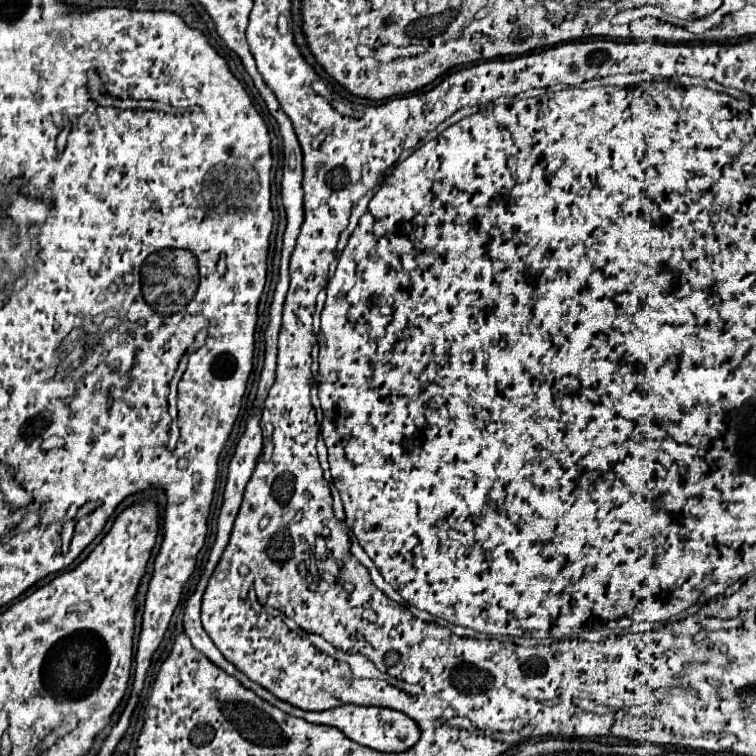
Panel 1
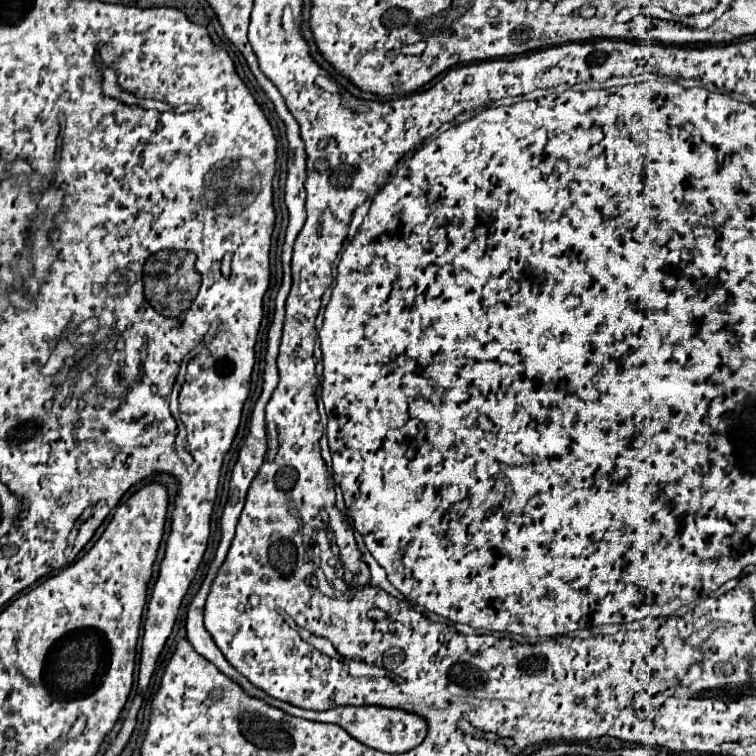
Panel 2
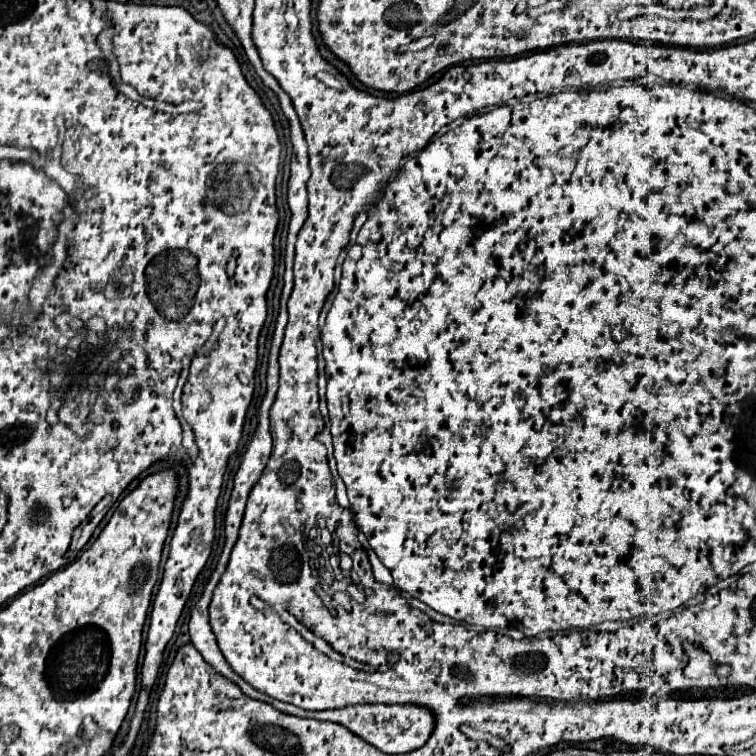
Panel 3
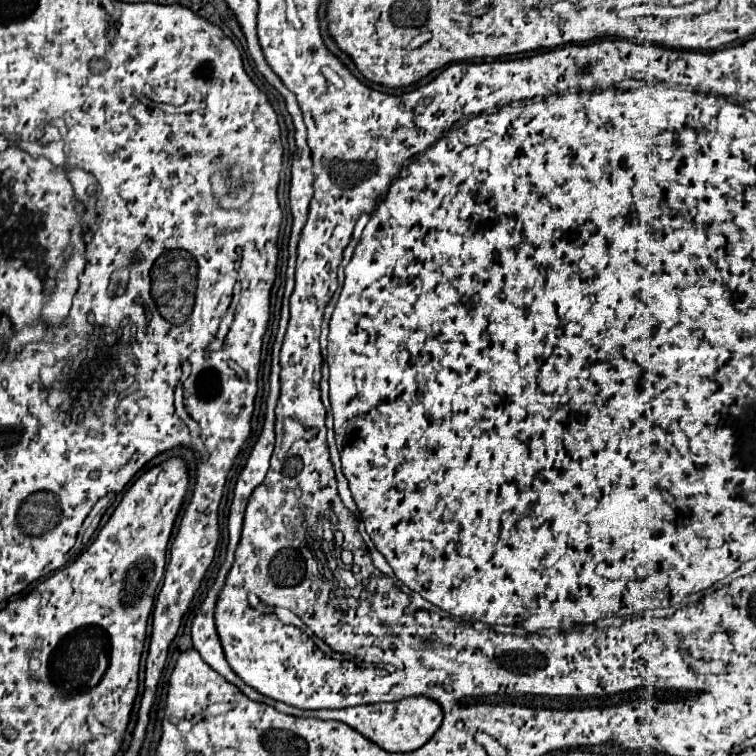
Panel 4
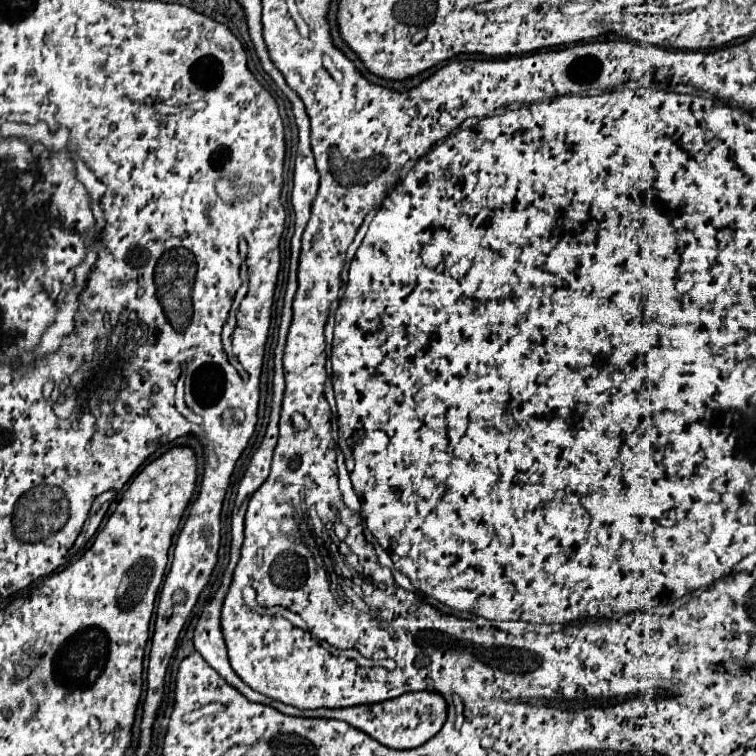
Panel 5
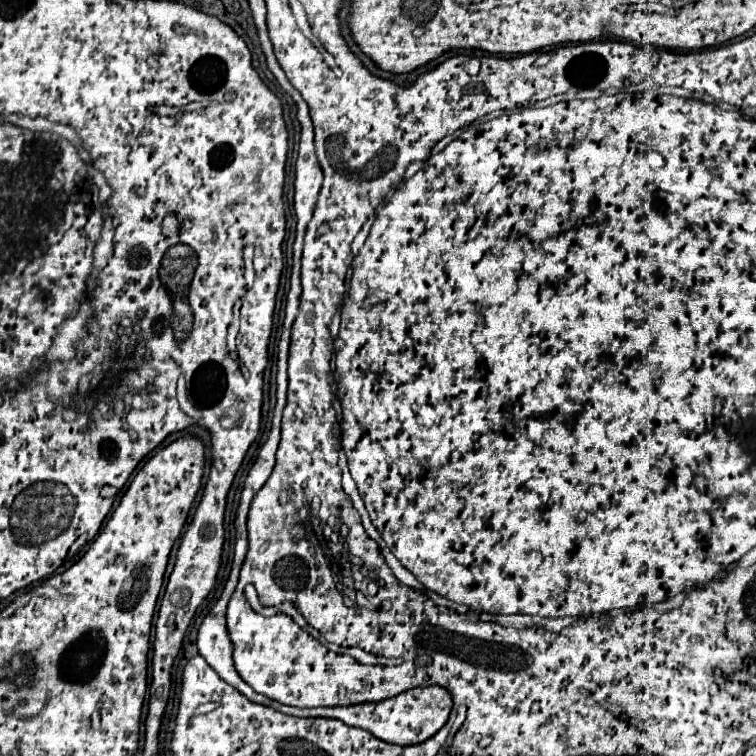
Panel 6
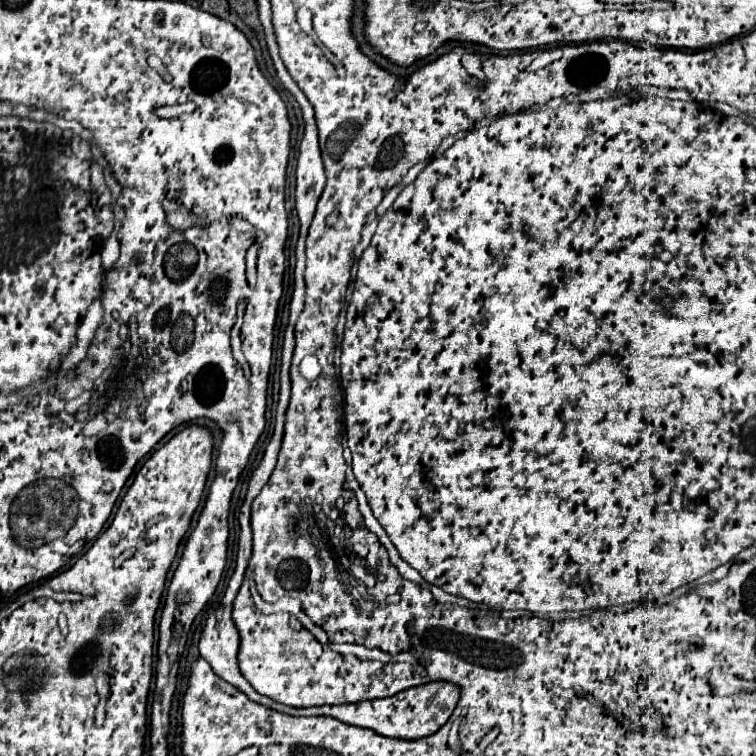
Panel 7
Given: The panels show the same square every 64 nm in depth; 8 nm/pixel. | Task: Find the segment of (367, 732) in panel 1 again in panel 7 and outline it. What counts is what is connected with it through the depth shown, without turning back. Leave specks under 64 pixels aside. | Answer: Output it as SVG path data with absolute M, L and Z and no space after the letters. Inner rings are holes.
M430 682L422 686L408 688L404 692L398 692L390 698L378 698L378 700L366 700L366 702L356 702L356 704L342 704L342 706L316 706L316 708L292 708L284 706L284 714L290 716L332 716L340 722L354 724L360 728L370 728L382 736L392 736L392 738L422 738L430 736L436 732L442 724L448 722L452 716L456 704L460 700L460 688L456 688L454 682Z

